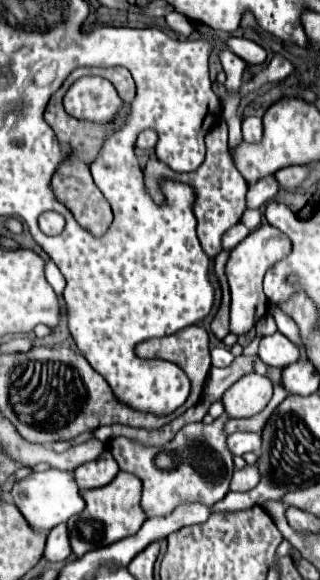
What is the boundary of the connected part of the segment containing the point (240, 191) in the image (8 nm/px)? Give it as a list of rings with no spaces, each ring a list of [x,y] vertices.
[[[225,121],[215,125],[207,133],[205,143],[207,143],[205,161],[201,163],[199,169],[195,169],[191,173],[175,173],[165,163],[161,163],[159,159],[149,159],[149,163],[145,167],[145,185],[147,185],[147,191],[149,191],[149,195],[153,197],[155,203],[161,203],[161,199],[163,199],[163,193],[161,193],[161,181],[163,179],[187,183],[189,187],[193,187],[193,191],[197,195],[195,203],[193,203],[193,213],[197,217],[197,237],[201,241],[203,251],[209,255],[209,259],[213,259],[221,251],[223,233],[229,227],[233,227],[235,223],[239,223],[243,211],[247,209],[247,205],[245,205],[247,183],[241,177],[241,173],[235,169],[233,159],[229,155],[229,149],[227,149],[227,123]]]

